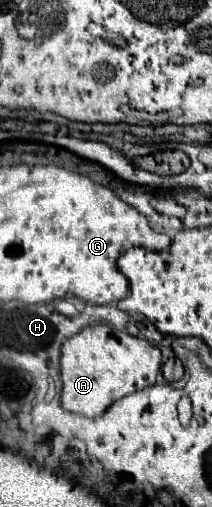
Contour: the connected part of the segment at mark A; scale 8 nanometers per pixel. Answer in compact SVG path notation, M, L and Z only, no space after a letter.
M89 325L61 345L61 405L71 413L99 417L113 401L149 387L161 367L161 351L115 327Z

